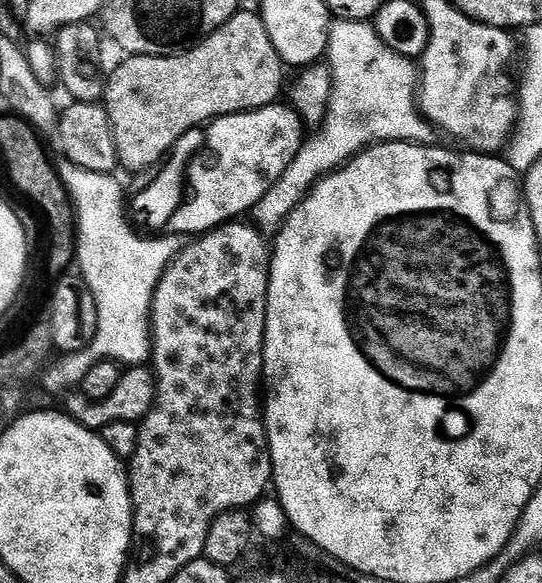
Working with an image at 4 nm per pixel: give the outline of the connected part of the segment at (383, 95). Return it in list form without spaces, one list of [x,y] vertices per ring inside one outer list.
[[[337,21],[328,26],[328,52],[326,64],[332,70],[332,94],[328,100],[328,114],[318,133],[300,146],[298,155],[286,167],[282,179],[258,199],[254,210],[254,221],[261,230],[279,230],[288,216],[304,201],[304,196],[313,185],[330,173],[348,164],[356,154],[367,149],[369,145],[385,141],[411,141],[417,145],[433,144],[433,126],[424,120],[418,108],[418,69],[413,58],[403,57],[392,50],[378,35],[372,21]]]

